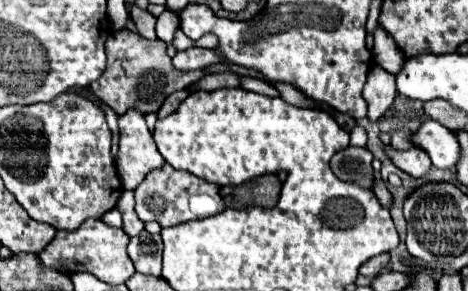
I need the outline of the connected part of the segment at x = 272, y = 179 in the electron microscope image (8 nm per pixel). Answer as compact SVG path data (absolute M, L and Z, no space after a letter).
M266 174L260 178L254 178L250 182L244 182L240 186L224 186L220 188L222 200L226 208L248 208L248 206L262 206L262 208L274 208L280 198L280 180L276 174Z

